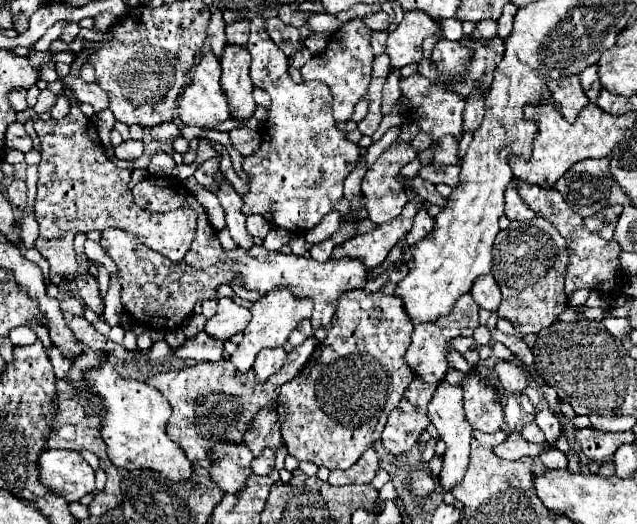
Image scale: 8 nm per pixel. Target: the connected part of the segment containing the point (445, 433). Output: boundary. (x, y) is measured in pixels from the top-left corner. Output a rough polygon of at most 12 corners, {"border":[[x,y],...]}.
{"border":[[441,384],[431,424],[447,444],[439,474],[451,492],[469,466],[473,428],[459,386]]}

